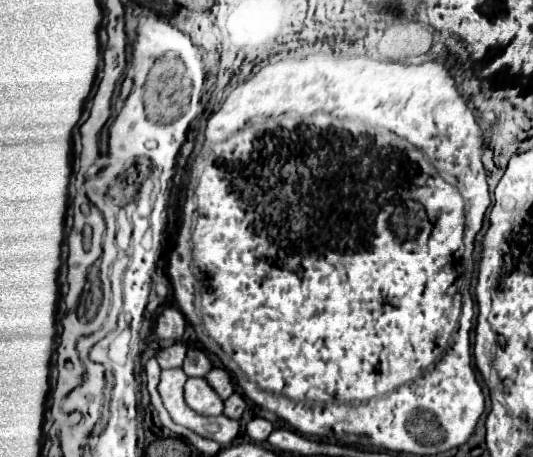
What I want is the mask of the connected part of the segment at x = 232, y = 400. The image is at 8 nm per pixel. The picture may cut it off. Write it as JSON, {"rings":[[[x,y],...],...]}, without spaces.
{"rings":[[[232,394],[228,400],[224,400],[224,412],[222,414],[232,418],[232,420],[240,420],[244,408],[246,408],[246,404],[244,404],[242,396],[240,394]]]}

